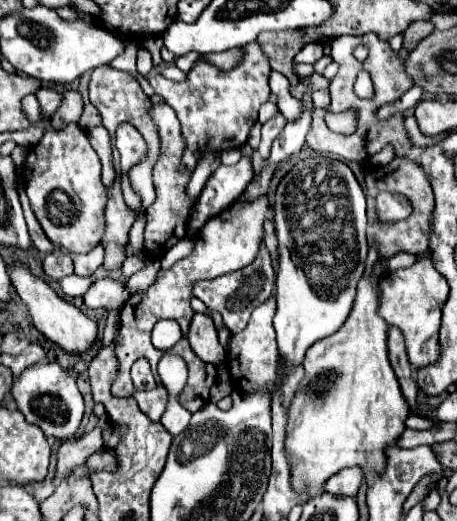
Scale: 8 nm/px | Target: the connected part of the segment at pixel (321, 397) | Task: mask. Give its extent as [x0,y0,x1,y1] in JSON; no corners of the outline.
[286,276,410,498]

